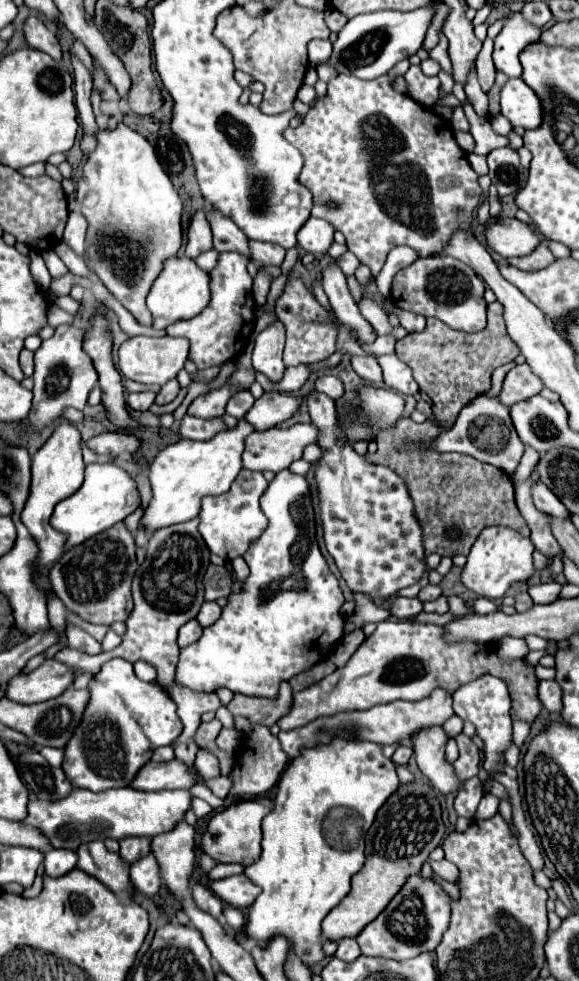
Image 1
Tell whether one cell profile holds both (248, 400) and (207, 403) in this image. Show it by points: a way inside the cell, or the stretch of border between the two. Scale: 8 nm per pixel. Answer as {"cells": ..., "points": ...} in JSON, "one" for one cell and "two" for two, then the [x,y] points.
{"cells":"two","points":[[225,412],[225,407],[228,403],[228,400],[236,392],[239,392],[240,388]]}

